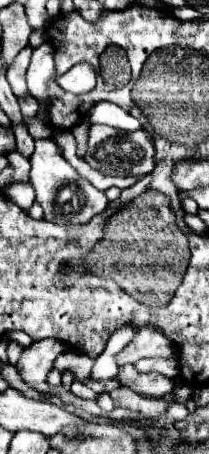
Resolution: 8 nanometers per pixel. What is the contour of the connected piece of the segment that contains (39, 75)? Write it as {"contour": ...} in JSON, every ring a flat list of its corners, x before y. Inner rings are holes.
{"contour":[[44,42,34,48,32,52,32,62,26,74,28,80,28,90,32,92,34,98,40,102,46,102,46,84,54,78,54,47,48,42]]}

